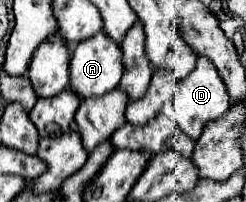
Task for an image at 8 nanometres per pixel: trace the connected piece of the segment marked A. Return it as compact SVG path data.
M103 31L95 35L95 39L87 39L87 43L79 43L79 47L73 51L71 63L69 63L69 87L83 99L93 95L105 95L111 89L119 85L119 79L123 75L123 63L121 63L121 47L117 43L111 43Z

